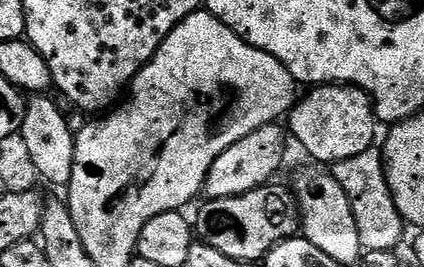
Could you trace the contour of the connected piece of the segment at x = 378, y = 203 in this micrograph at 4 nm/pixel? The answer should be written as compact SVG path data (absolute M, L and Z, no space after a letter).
M374 146L349 160L334 163L331 168L333 178L339 180L340 186L347 192L355 215L355 226L364 251L394 251L403 238L404 218L397 210L389 181L386 179L384 153Z

